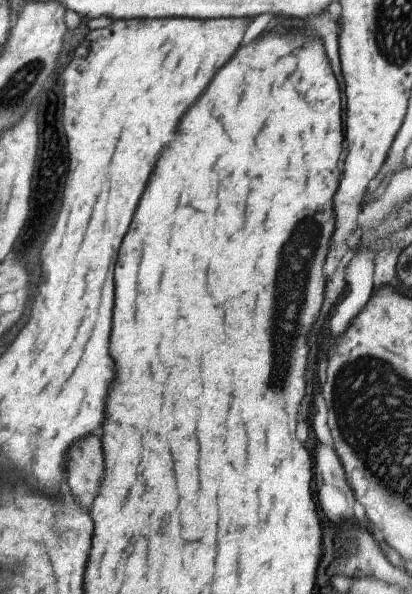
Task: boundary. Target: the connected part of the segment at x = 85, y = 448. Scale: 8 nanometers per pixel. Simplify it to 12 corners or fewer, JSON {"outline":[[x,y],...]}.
{"outline":[[95,436],[75,442],[67,454],[67,484],[89,506],[101,478]]}

